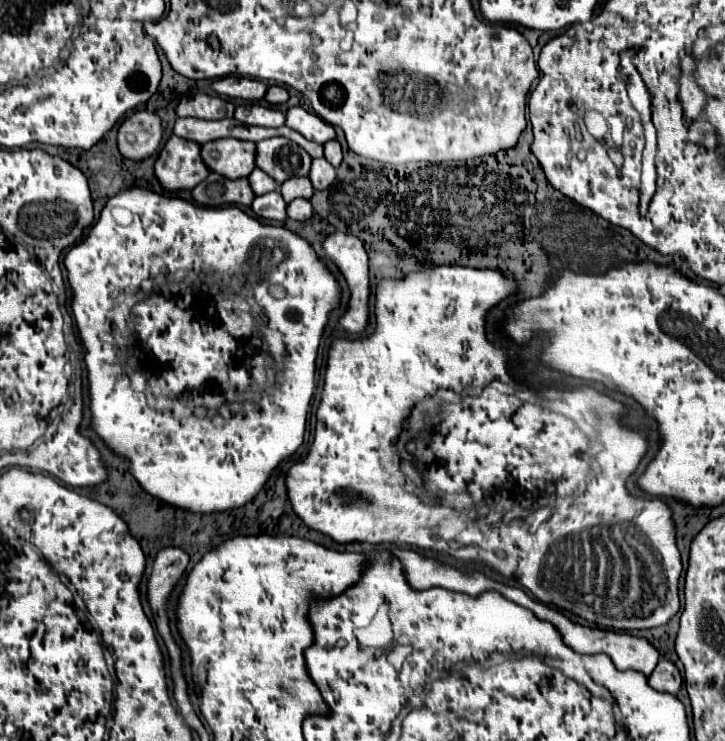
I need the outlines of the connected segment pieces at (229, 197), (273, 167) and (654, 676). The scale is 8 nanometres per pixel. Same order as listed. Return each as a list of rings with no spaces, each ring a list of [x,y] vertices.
[[[211,173],[203,183],[199,183],[193,191],[193,201],[197,205],[219,207],[219,205],[251,205],[255,193],[245,179],[227,179],[219,173]]]
[[[271,137],[257,143],[257,167],[281,185],[289,177],[309,175],[311,157],[285,137]]]
[[[661,659],[655,671],[649,675],[649,685],[653,685],[653,689],[657,691],[667,691],[667,693],[677,695],[683,685],[683,677],[679,669],[675,667],[675,663]]]

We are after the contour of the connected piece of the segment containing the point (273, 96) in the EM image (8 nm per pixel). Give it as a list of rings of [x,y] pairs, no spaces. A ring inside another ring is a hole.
[[[271,85],[271,87],[267,89],[267,95],[265,95],[265,99],[267,99],[269,103],[273,103],[273,105],[279,105],[279,103],[287,103],[287,99],[289,99],[289,93],[287,93],[287,89],[285,89],[285,87]]]

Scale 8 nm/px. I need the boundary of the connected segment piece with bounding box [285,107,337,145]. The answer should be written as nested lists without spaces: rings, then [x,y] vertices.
[[[291,107],[287,111],[287,121],[285,125],[289,125],[291,129],[299,131],[303,137],[307,137],[309,141],[317,141],[317,143],[327,143],[331,139],[335,139],[335,129],[333,125],[329,125],[325,119],[317,117],[315,113],[305,111],[303,107]]]

